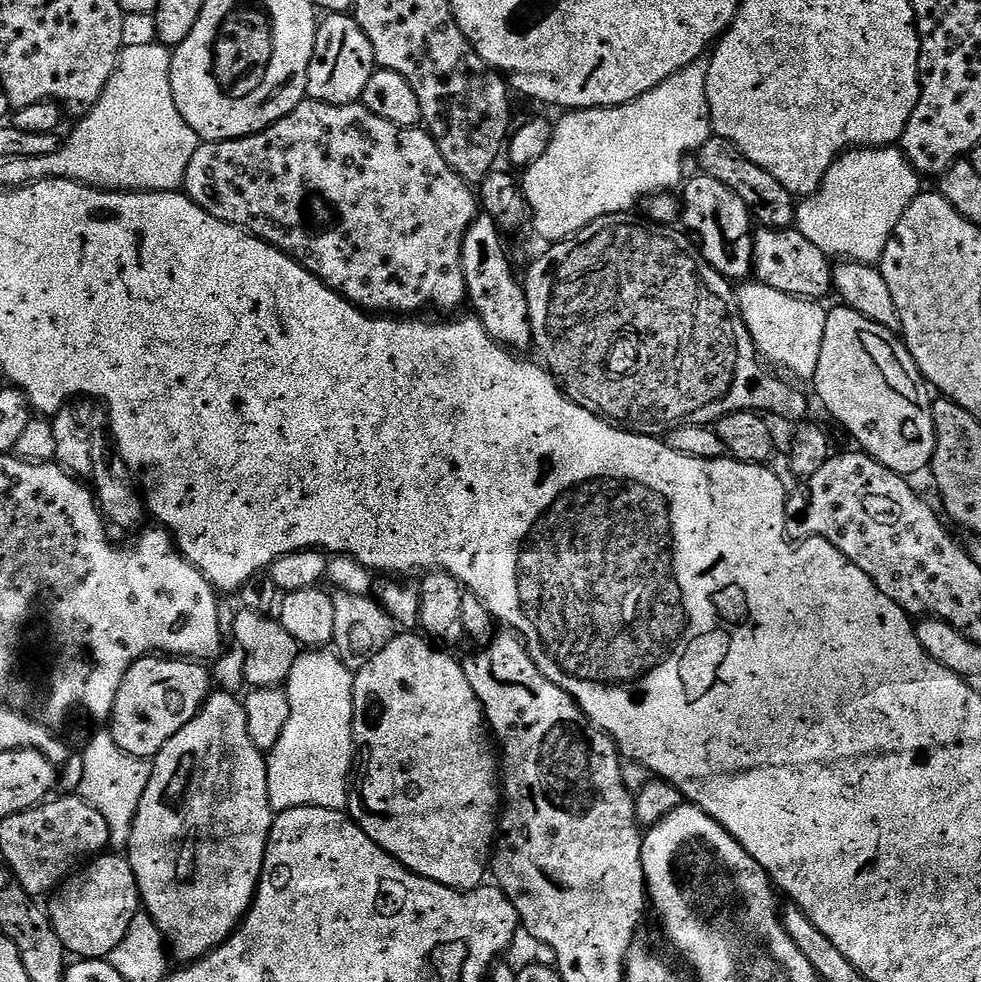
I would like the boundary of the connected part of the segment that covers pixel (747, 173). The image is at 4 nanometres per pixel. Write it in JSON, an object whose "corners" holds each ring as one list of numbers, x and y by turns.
{"corners":[[713,135,711,140,707,140,698,149,699,156,699,171,703,175,722,182,728,188,732,188,734,194,738,194,738,198,742,198,742,202,746,202,749,209,758,214,759,223,763,227,785,230,793,227,796,219,796,204,792,193,786,190,786,186,782,186,782,182,778,182,778,178,774,178,774,174,762,170,762,166,747,160,741,154,740,149,735,148,729,140,723,140,720,136]]}

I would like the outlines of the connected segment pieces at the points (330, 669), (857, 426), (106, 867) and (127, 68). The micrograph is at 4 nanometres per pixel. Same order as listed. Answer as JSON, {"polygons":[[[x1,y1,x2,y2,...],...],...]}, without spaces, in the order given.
{"polygons":[[[304,650,294,662,294,670,286,681,290,722,286,722,282,738,278,738,266,756,268,797,273,813,291,808,349,807,348,775,354,772,353,679,353,669,332,650]],[[837,306,832,313,824,320,824,329,819,333,822,338,822,350,818,354,818,366,814,383,816,383,816,392,820,395,820,400,824,403,824,408,857,440,859,447,868,455,873,456,875,460,882,466,886,466,891,472,898,473,899,476,912,478,915,472,920,472,929,467,932,463,932,456,936,452,936,427,932,421,932,401,933,397,928,396,930,393,929,385,923,376,920,375,920,367,914,362,912,355,908,353,908,348,904,345,903,339,893,329,886,326,878,326,878,322,874,322,870,318,866,318,862,314,858,314,852,308]],[[101,854,91,862,85,863,75,874,67,877,55,889,53,898,46,904,46,911,52,928,58,934,61,944,73,957,86,960,105,959,126,938,126,930,130,930,130,922,134,922,136,913,141,911,140,887,136,881,130,862,120,854]],[[151,42,152,44,132,44,120,53,120,62,117,64,114,74,110,78,110,82,106,86,106,90,98,98,98,102,83,117,84,120,66,139,61,143,60,149,49,156,39,156,36,160,27,161,29,177,39,178,42,180,51,180,59,178,61,180,79,180,82,184,87,184,94,188,103,188,105,190,135,190,138,192,175,192,184,183,184,175,190,166,190,158,194,158,196,149,200,147,202,141,197,136,194,129,187,124,182,118,182,114,178,114,178,106,174,102,174,90,172,89,172,52,165,45,159,42]]]}

